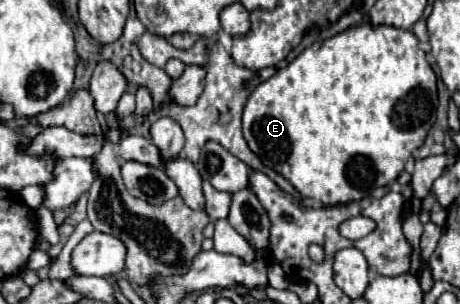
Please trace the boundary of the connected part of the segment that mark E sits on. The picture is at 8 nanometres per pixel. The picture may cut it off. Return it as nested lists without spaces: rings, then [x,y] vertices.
[[[359,25],[359,27],[345,29],[343,33],[337,33],[329,39],[315,41],[309,49],[305,49],[287,67],[277,71],[271,79],[259,83],[251,91],[251,95],[247,99],[247,105],[245,105],[245,111],[243,111],[243,135],[245,135],[245,141],[249,143],[249,149],[267,167],[281,173],[299,191],[301,197],[315,199],[323,207],[349,205],[353,201],[365,199],[373,189],[379,189],[379,187],[385,187],[385,185],[393,183],[401,175],[401,171],[405,169],[405,163],[409,161],[413,149],[423,145],[427,131],[435,123],[435,111],[437,111],[437,77],[435,77],[431,65],[425,59],[425,51],[419,49],[417,37],[413,35],[413,31],[403,31],[403,29],[395,29],[395,27],[387,27],[387,25],[379,25],[379,27]]]

